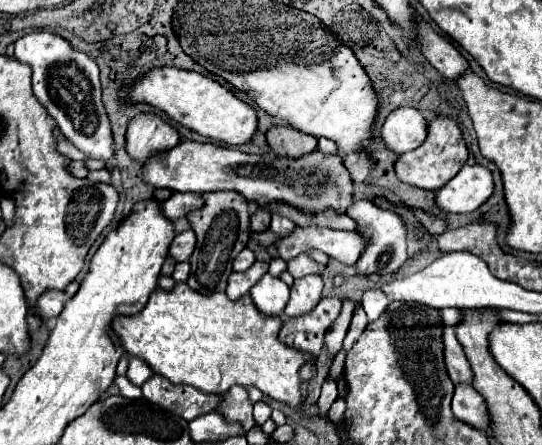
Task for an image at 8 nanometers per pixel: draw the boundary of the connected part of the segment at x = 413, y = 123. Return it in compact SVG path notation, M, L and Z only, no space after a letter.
M400 107L392 111L382 125L382 141L396 155L408 153L424 143L426 117L414 107Z

